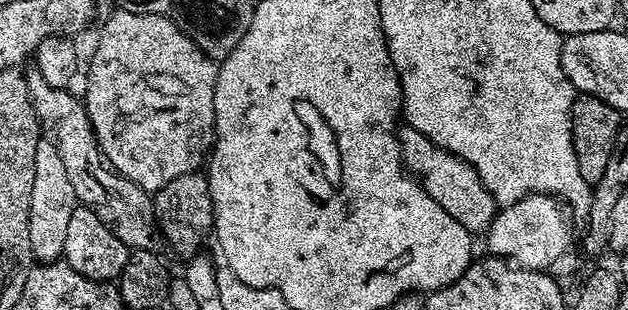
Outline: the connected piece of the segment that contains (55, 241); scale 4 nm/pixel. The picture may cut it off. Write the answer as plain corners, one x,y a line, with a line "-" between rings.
39,138
36,145
35,172
29,203
28,243
31,256
37,262
46,264
62,257
68,222
72,219
72,211
78,207
78,200
57,144
51,138

